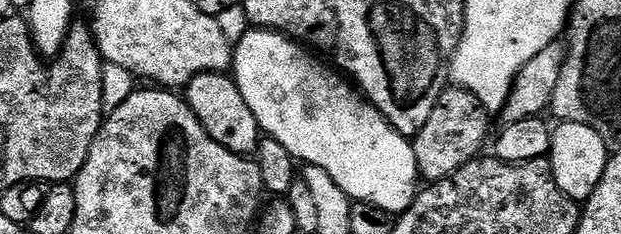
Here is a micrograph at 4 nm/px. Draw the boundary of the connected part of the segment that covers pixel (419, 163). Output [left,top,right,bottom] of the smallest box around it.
[411,86,491,184]

